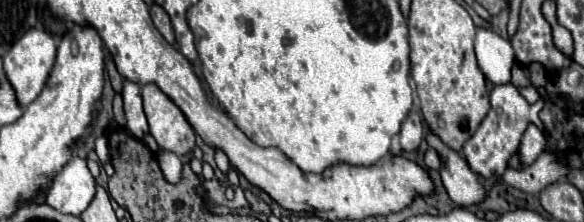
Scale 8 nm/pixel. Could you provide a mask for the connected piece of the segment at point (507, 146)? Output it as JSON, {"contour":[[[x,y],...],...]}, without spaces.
{"contour":[[[496,85],[490,91],[490,113],[484,117],[484,121],[480,123],[478,131],[472,135],[472,139],[468,139],[468,143],[464,143],[464,155],[468,159],[468,165],[472,167],[474,173],[482,175],[482,177],[502,177],[502,173],[508,167],[510,157],[514,155],[514,151],[518,151],[522,133],[526,131],[528,123],[534,123],[536,127],[544,129],[538,113],[544,107],[544,101],[538,99],[534,105],[530,105],[520,91],[512,85]]]}

